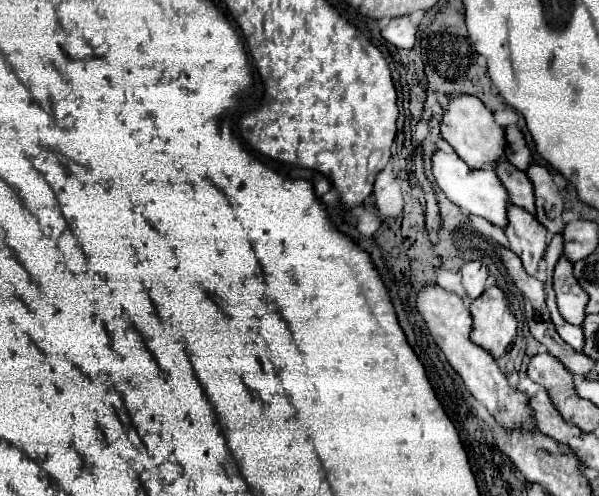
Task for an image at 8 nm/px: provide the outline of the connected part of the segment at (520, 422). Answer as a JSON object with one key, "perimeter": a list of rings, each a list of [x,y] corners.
{"perimeter":[[[426,286],[416,300],[416,308],[420,316],[424,318],[426,326],[430,328],[430,334],[434,336],[434,342],[444,352],[450,366],[462,376],[468,392],[488,410],[488,414],[508,432],[514,428],[526,428],[536,430],[536,422],[530,408],[530,396],[520,392],[514,384],[510,384],[506,372],[498,366],[496,358],[482,350],[482,346],[470,342],[470,330],[472,330],[472,316],[470,310],[464,306],[460,296],[440,288],[440,286]]]}

